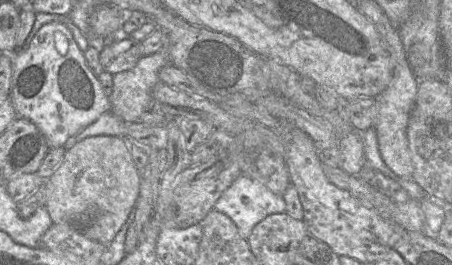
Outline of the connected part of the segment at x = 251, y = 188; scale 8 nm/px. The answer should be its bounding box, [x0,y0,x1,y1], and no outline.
[214,174,284,241]

